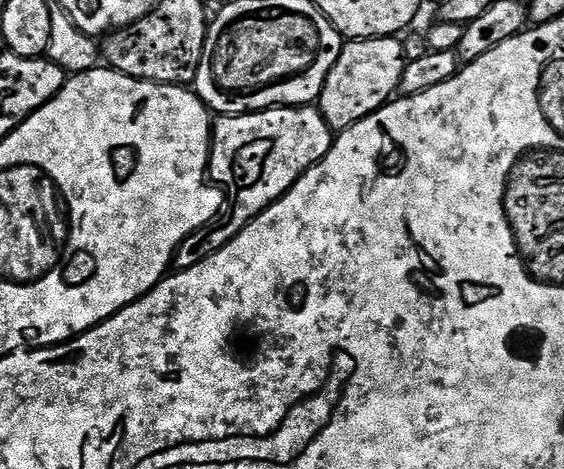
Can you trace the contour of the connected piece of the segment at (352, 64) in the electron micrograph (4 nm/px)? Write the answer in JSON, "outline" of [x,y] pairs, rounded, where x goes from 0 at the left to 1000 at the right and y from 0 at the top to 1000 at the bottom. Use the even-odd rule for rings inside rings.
{"outline":[[[709,81],[628,83],[613,90],[601,113],[601,130],[594,130],[587,156],[580,156],[566,213],[567,241],[585,275],[592,284],[613,279],[691,217],[711,192],[720,132]]]}

